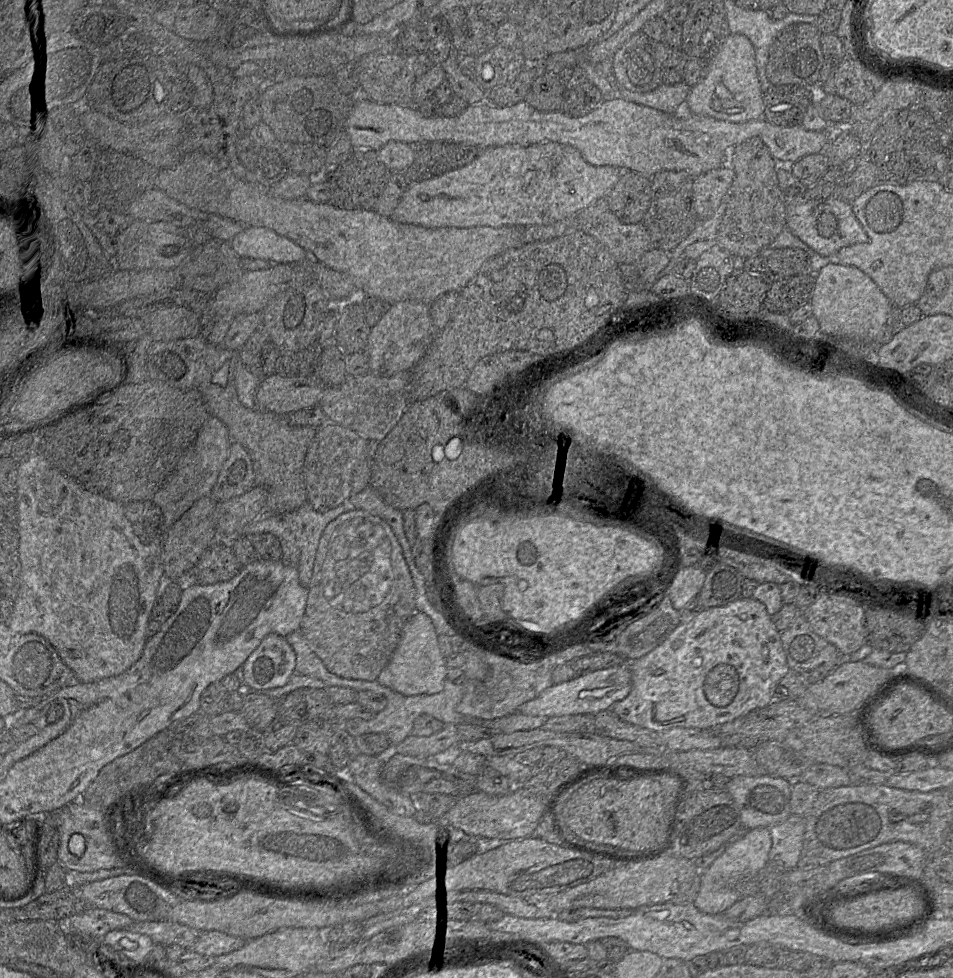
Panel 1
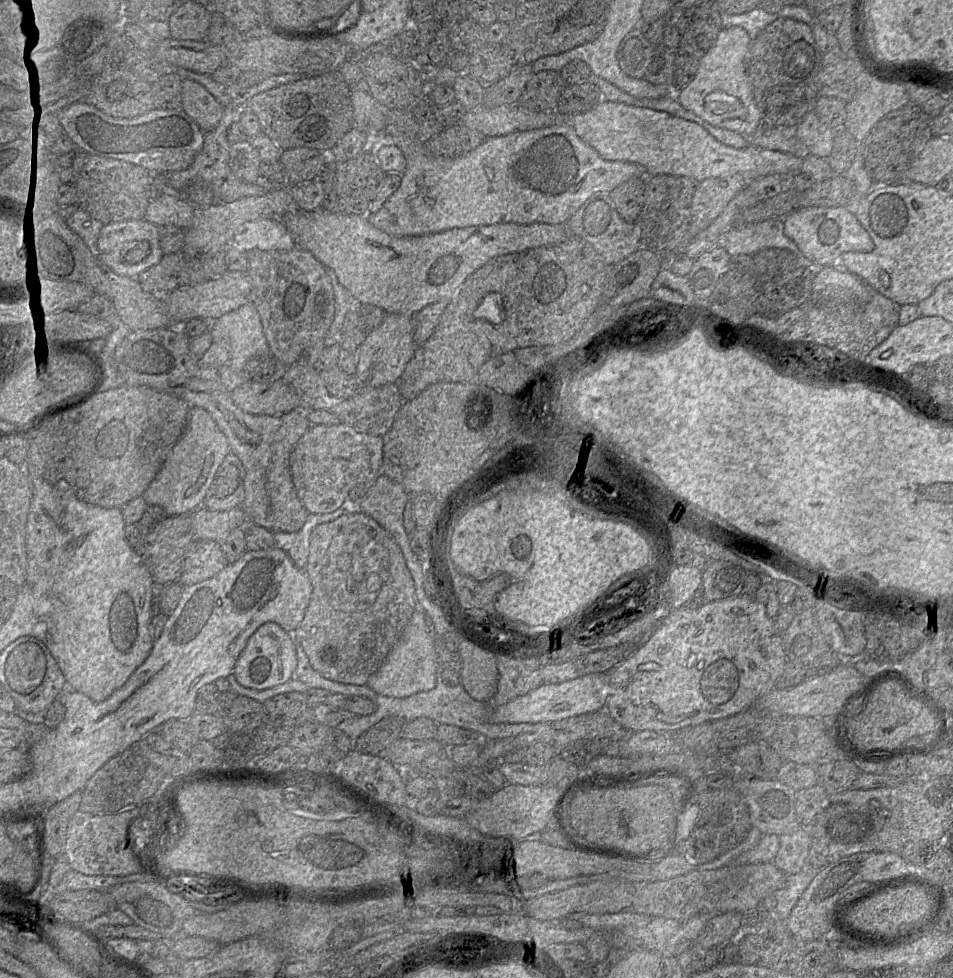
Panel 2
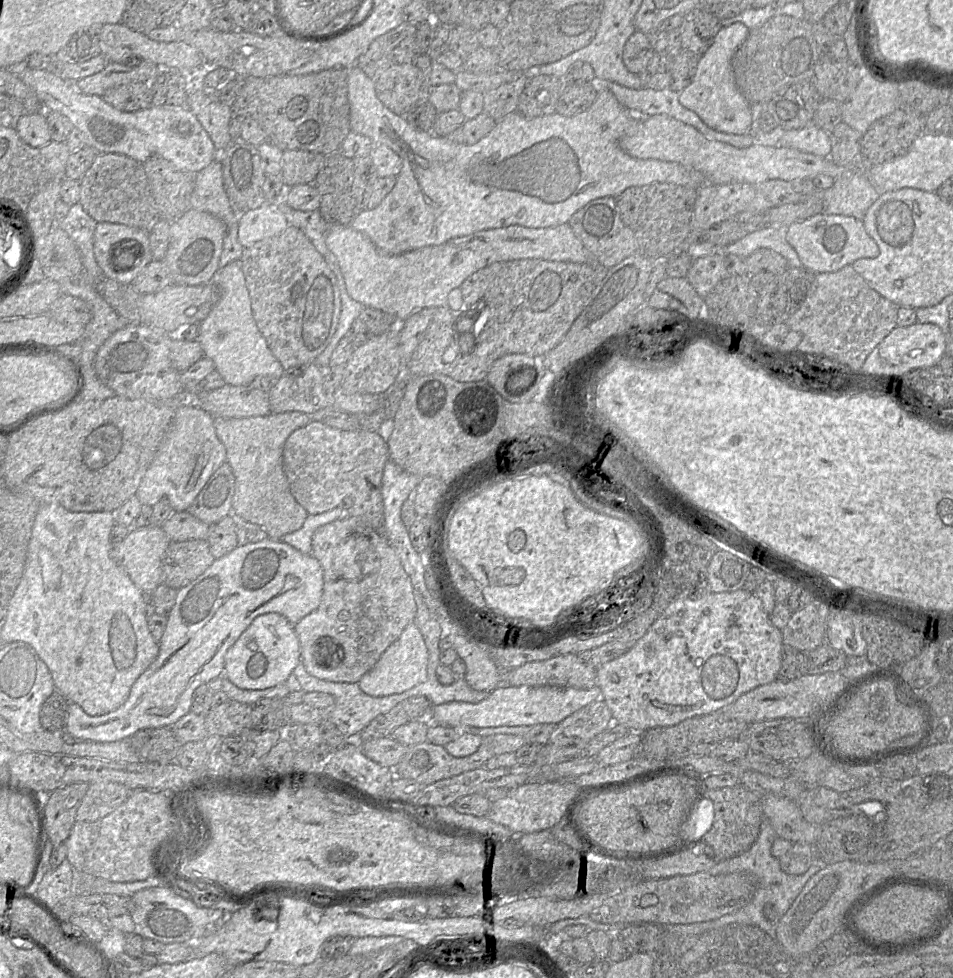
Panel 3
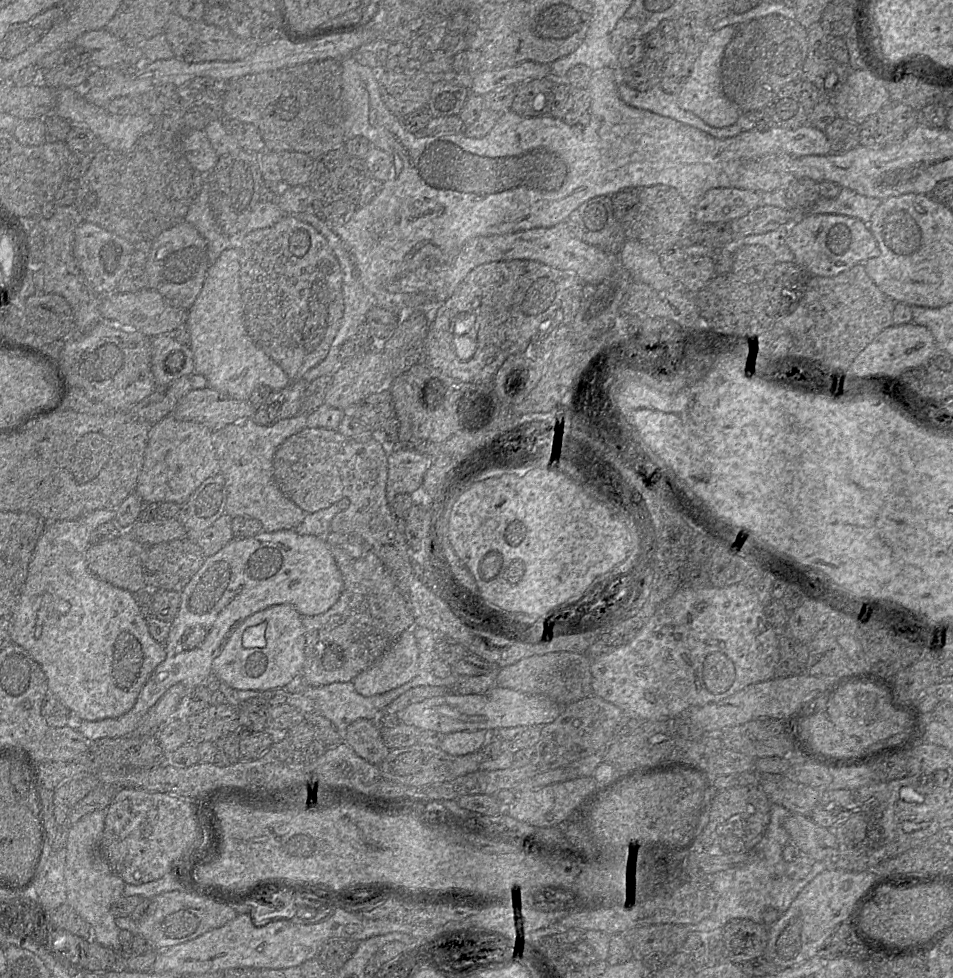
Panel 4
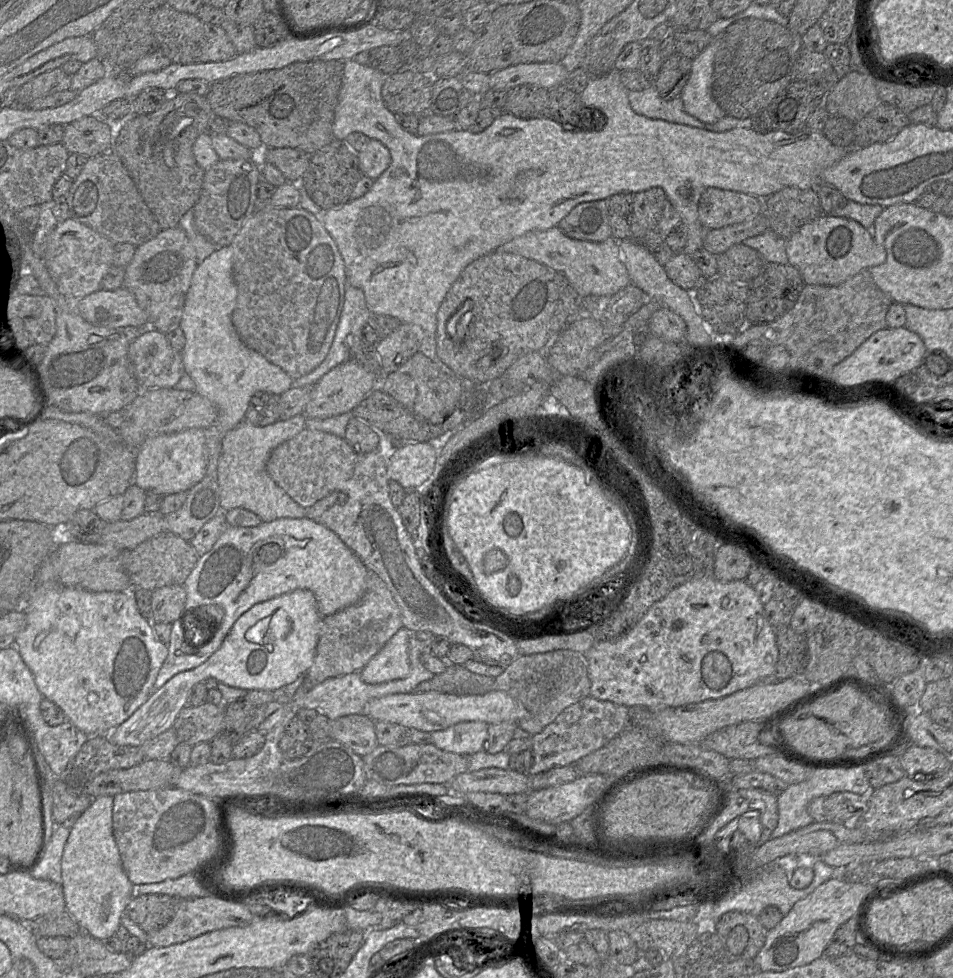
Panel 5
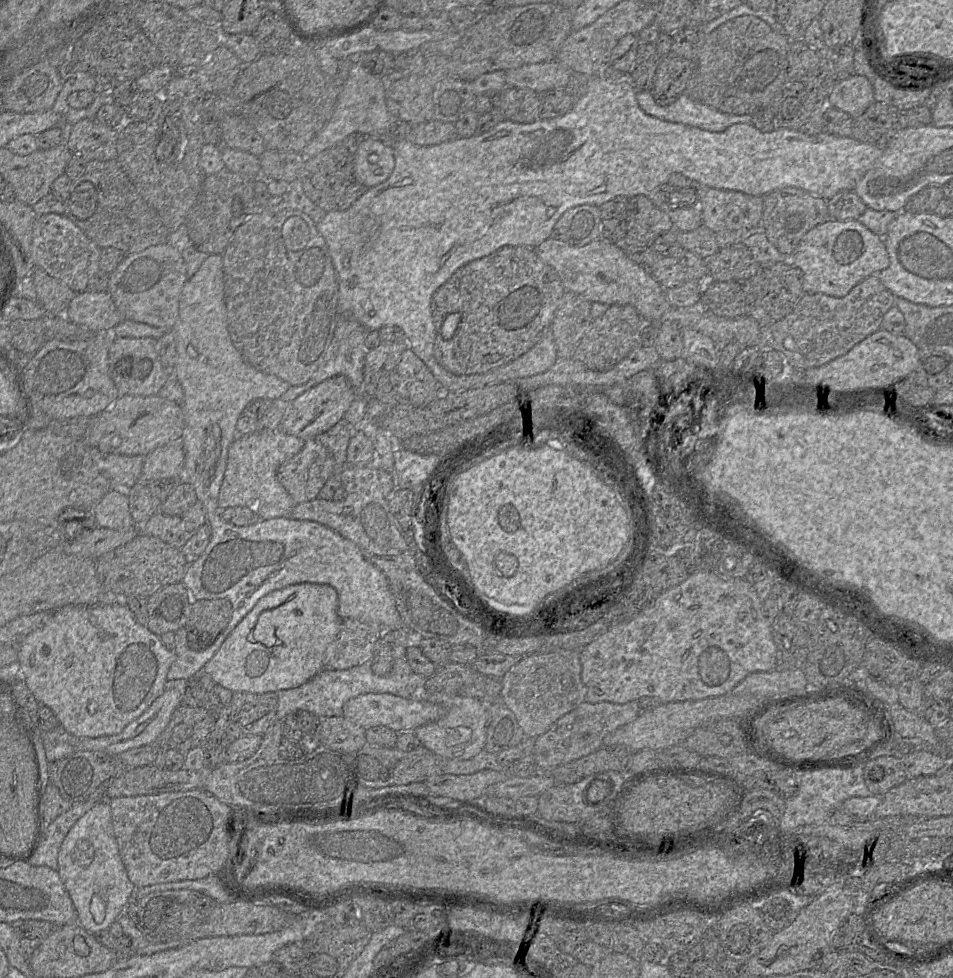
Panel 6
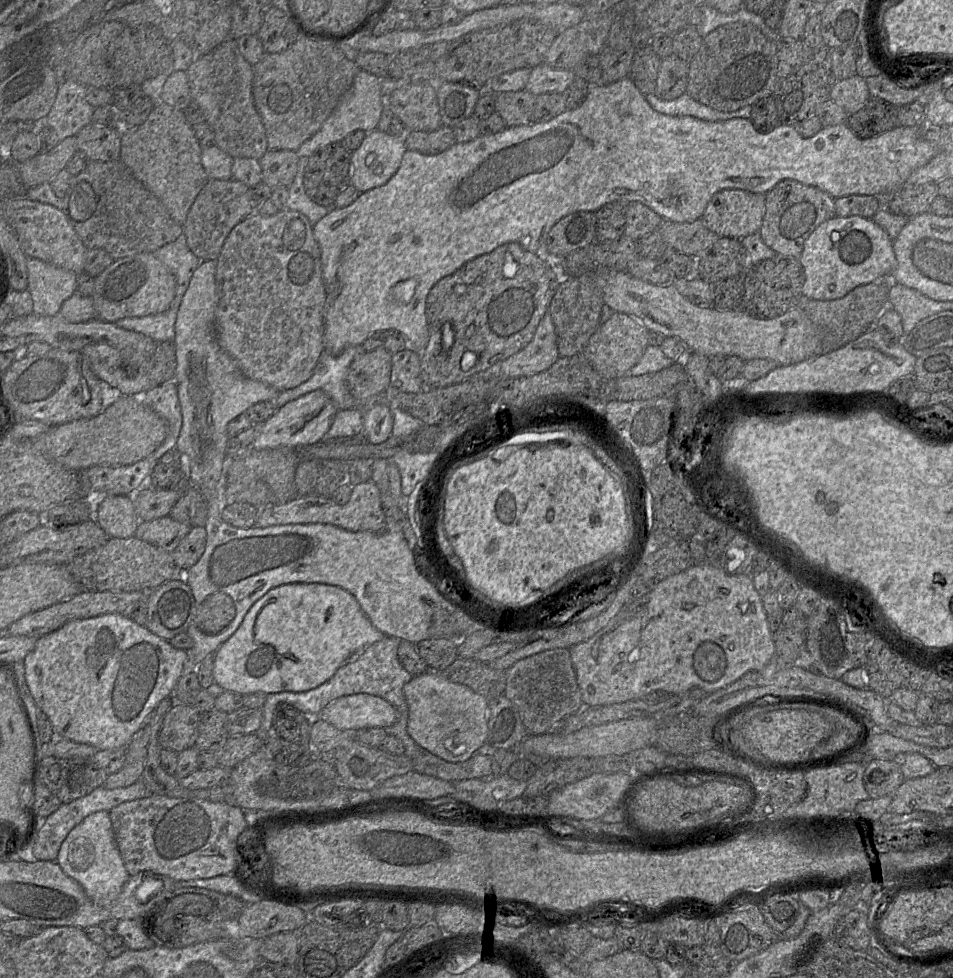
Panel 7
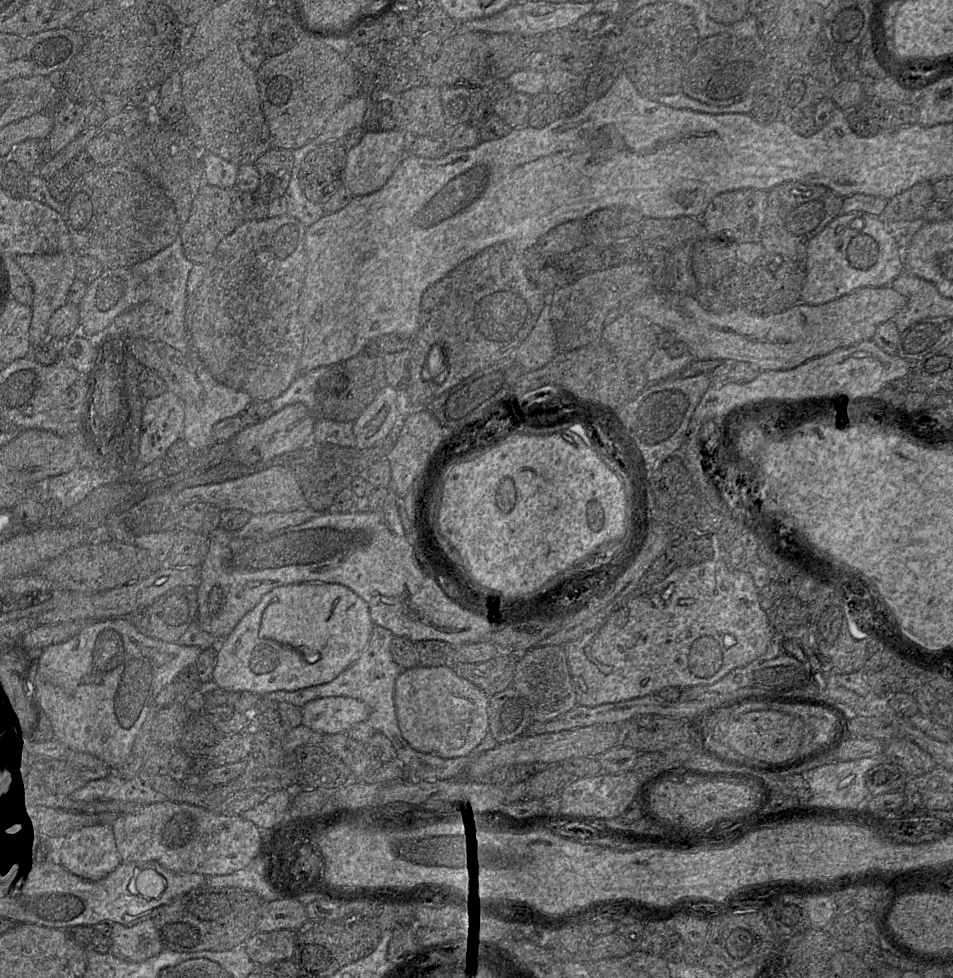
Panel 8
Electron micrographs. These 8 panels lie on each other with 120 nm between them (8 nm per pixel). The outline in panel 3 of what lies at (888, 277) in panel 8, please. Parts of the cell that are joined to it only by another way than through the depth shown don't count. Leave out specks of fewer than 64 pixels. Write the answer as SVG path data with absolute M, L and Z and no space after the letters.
M816 214L788 226L787 241L799 255L804 268L814 273L835 272L861 258L876 258L879 247L868 235L863 221L852 216Z

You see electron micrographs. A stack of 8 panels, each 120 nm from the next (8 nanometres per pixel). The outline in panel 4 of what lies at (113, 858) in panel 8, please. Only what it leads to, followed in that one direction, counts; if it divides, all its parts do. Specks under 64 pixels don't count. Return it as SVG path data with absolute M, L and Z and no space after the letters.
M95 810L70 825L66 842L65 884L67 904L90 926L92 938L99 944L117 951L120 928L115 923L111 905L123 894L125 881L114 873L100 856L99 842L104 829L105 810Z

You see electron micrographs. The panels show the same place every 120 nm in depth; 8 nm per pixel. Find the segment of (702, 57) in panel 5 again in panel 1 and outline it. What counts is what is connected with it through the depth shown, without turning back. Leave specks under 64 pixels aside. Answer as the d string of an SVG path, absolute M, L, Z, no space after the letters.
M730 34L709 60L705 77L690 88L684 107L689 113L734 123L763 118L763 92L757 73L755 49L742 34Z

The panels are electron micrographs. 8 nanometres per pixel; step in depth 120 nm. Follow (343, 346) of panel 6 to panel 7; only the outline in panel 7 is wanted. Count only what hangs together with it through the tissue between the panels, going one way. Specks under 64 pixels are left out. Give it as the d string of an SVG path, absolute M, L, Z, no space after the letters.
M349 346L338 355L332 355L324 350L312 376L294 388L280 391L273 401L275 407L280 408L314 390L324 391L338 410L357 407L354 397L348 390L346 379L350 364L360 351L361 346Z

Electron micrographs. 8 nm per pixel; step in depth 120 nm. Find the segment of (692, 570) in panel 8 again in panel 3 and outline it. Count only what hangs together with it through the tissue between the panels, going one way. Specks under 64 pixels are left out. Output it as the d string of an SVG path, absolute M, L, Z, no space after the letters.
M742 588L732 592L708 592L698 599L677 596L630 650L596 668L596 685L601 690L601 699L611 710L613 722L626 725L630 731L644 733L652 728L674 726L692 717L712 714L752 689L774 681L782 665L783 646L781 630L771 623L762 601L754 592Z

